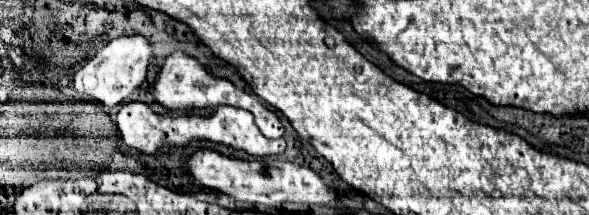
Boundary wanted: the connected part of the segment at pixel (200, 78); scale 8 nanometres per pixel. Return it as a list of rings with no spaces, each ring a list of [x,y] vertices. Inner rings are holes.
[[[173,52],[171,56],[165,58],[165,62],[159,70],[159,76],[155,78],[155,84],[153,84],[153,102],[161,104],[165,110],[183,110],[183,112],[211,110],[211,108],[217,108],[221,104],[227,104],[227,106],[235,106],[235,108],[243,108],[243,110],[253,112],[255,124],[259,126],[259,130],[267,138],[281,138],[285,132],[279,116],[273,114],[271,110],[267,110],[261,100],[251,98],[247,92],[233,86],[229,80],[221,80],[221,78],[211,76],[211,72],[205,66],[201,66],[195,58],[191,58],[183,52]]]

